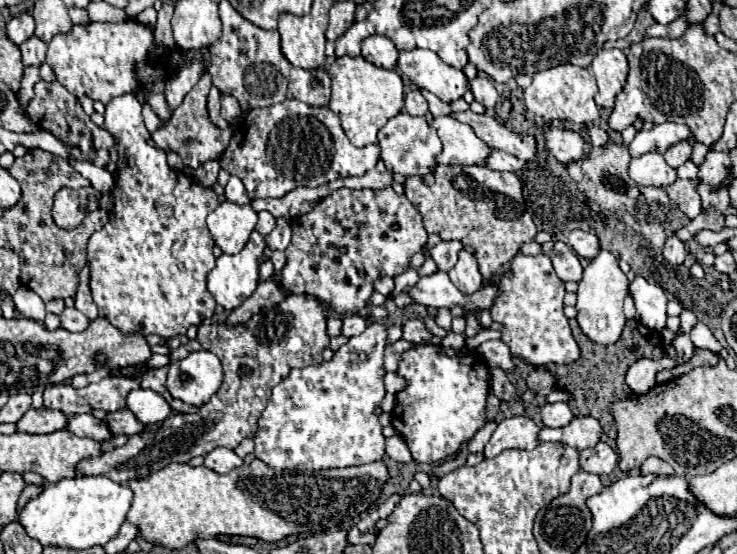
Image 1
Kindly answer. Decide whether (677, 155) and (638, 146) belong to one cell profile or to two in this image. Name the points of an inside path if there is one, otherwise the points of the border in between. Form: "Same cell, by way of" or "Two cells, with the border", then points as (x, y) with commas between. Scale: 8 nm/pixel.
Two cells, with the border (663, 155), (667, 151), (667, 148), (675, 144), (676, 141), (688, 140), (692, 145)

